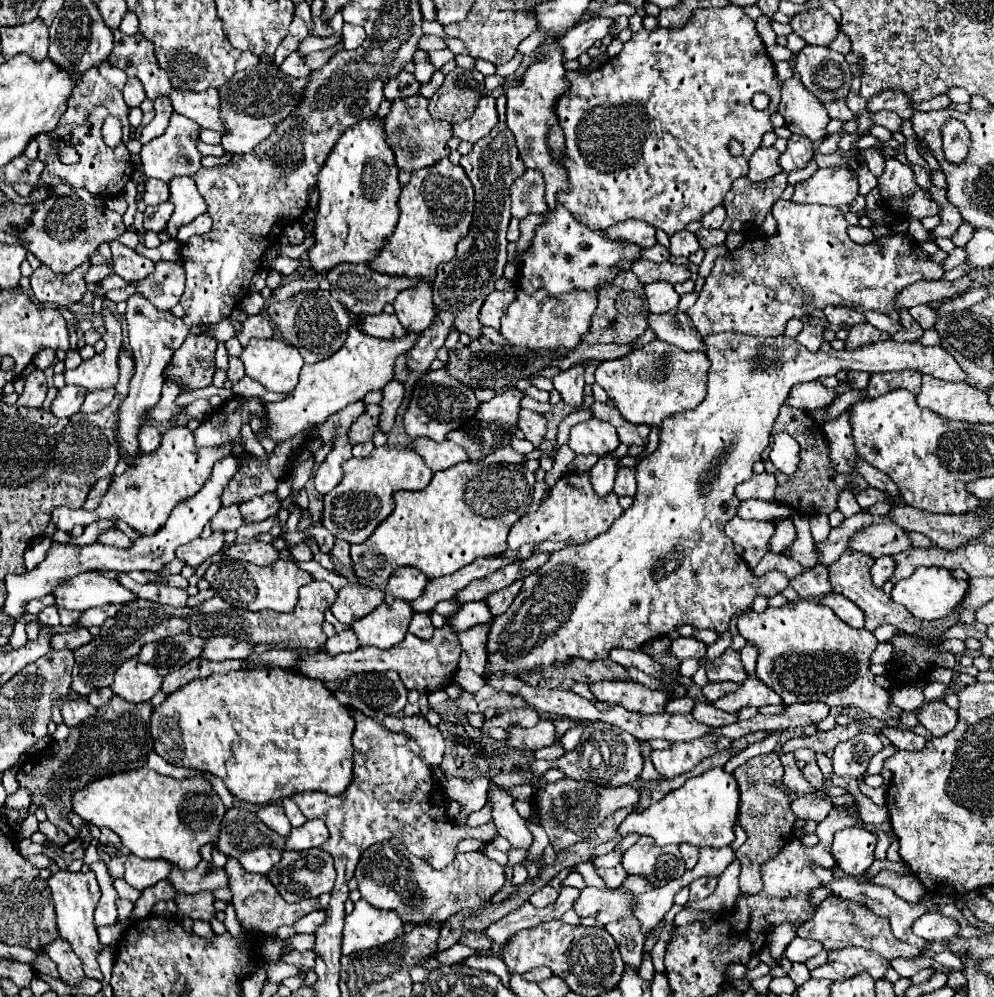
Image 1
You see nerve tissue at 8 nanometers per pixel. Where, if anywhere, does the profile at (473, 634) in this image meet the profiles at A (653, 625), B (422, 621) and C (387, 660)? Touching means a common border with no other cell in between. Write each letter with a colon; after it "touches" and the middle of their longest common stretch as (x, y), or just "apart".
A: touches (487, 636)
B: apart
C: touches (459, 653)

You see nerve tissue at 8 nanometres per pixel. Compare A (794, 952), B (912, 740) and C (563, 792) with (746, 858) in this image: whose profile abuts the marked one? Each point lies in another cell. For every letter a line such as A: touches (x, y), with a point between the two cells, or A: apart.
A: apart
B: apart
C: apart

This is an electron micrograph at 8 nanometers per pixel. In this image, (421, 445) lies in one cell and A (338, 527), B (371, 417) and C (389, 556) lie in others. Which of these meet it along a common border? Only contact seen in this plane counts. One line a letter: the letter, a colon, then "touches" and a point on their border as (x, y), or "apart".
A: touches (422, 459)
B: apart
C: touches (450, 466)

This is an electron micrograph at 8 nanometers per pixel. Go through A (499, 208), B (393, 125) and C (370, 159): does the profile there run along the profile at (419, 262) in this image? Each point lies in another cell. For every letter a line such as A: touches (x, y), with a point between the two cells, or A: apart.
A: touches (470, 224)
B: touches (429, 166)
C: touches (392, 230)

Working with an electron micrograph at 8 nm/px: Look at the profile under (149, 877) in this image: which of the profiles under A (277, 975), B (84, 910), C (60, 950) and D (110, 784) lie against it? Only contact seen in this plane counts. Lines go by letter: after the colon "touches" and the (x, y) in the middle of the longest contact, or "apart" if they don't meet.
A: apart
B: apart
C: apart
D: touches (152, 858)

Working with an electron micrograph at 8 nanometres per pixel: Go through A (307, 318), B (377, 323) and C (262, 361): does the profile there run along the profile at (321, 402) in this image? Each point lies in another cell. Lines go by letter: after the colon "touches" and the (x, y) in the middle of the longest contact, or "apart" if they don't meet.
A: touches (335, 351)
B: touches (381, 338)
C: touches (298, 381)

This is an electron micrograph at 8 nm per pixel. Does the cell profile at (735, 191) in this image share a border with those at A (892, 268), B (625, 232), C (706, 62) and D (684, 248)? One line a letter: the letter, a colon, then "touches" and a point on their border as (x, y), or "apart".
A: touches (774, 204)
B: apart
C: touches (730, 186)
D: apart

